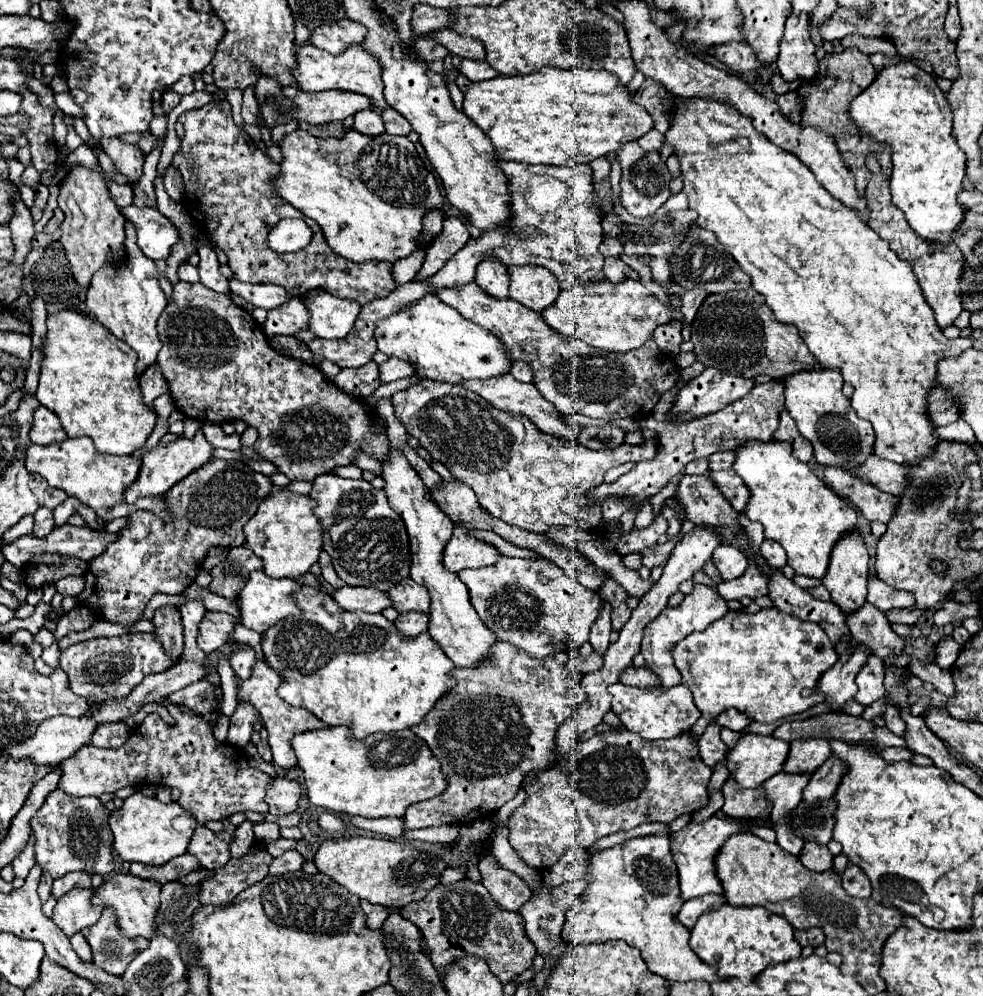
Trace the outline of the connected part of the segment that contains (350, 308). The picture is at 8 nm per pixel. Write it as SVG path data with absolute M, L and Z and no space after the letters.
M325 290L307 292L303 302L311 312L309 330L317 338L345 338L351 332L357 314L361 312L357 302L337 298Z

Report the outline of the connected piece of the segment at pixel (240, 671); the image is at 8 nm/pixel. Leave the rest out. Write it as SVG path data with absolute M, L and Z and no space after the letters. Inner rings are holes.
M247 646L247 648L237 650L237 652L233 654L233 658L231 658L231 662L229 662L229 664L231 664L231 668L233 668L235 676L245 680L245 678L251 674L253 664L255 664L255 652L253 652L253 648L251 648L251 646Z

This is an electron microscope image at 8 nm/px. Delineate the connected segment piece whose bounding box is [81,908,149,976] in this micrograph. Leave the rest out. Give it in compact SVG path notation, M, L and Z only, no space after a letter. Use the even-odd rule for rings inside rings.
M105 908L97 924L85 928L81 934L91 946L93 964L113 976L121 976L133 956L149 948L145 938L127 938L121 934L117 928L117 918L113 916L113 908Z

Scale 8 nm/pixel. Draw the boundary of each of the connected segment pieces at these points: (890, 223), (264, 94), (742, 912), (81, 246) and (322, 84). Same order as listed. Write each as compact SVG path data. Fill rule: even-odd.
M869 184L865 190L865 196L867 196L867 208L869 208L869 226L881 238L890 243L891 250L897 252L899 258L911 262L913 272L915 272L919 286L923 290L925 302L933 308L939 328L953 324L953 320L963 310L961 300L957 296L959 280L961 280L959 276L961 276L961 266L963 266L963 254L957 248L957 244L947 244L947 246L945 244L927 244L915 232L911 232L909 224L903 220L903 214L897 208L893 208L891 192L889 192L887 184Z
M259 78L257 86L255 86L255 96L257 102L263 102L263 98L269 98L269 94L281 94L281 86L273 80L273 78Z
M725 904L697 920L691 930L689 944L705 964L717 966L717 974L721 978L755 980L767 966L801 956L801 946L797 944L793 932L795 930L785 918L765 908L737 908Z
M73 166L69 174L61 180L59 188L61 188L59 208L65 214L59 242L67 252L67 260L71 262L71 270L75 274L77 284L87 288L91 276L99 268L107 264L121 264L125 260L123 216L107 190L107 182L103 174L97 170L85 166Z
M305 46L297 50L297 66L293 70L293 76L297 78L297 86L305 92L323 92L323 90L345 90L345 92L357 92L367 98L371 98L371 106L377 112L383 112L389 108L383 98L383 80L381 80L381 62L365 52L361 46L349 46L343 54L331 56L329 52L317 48L317 46Z

